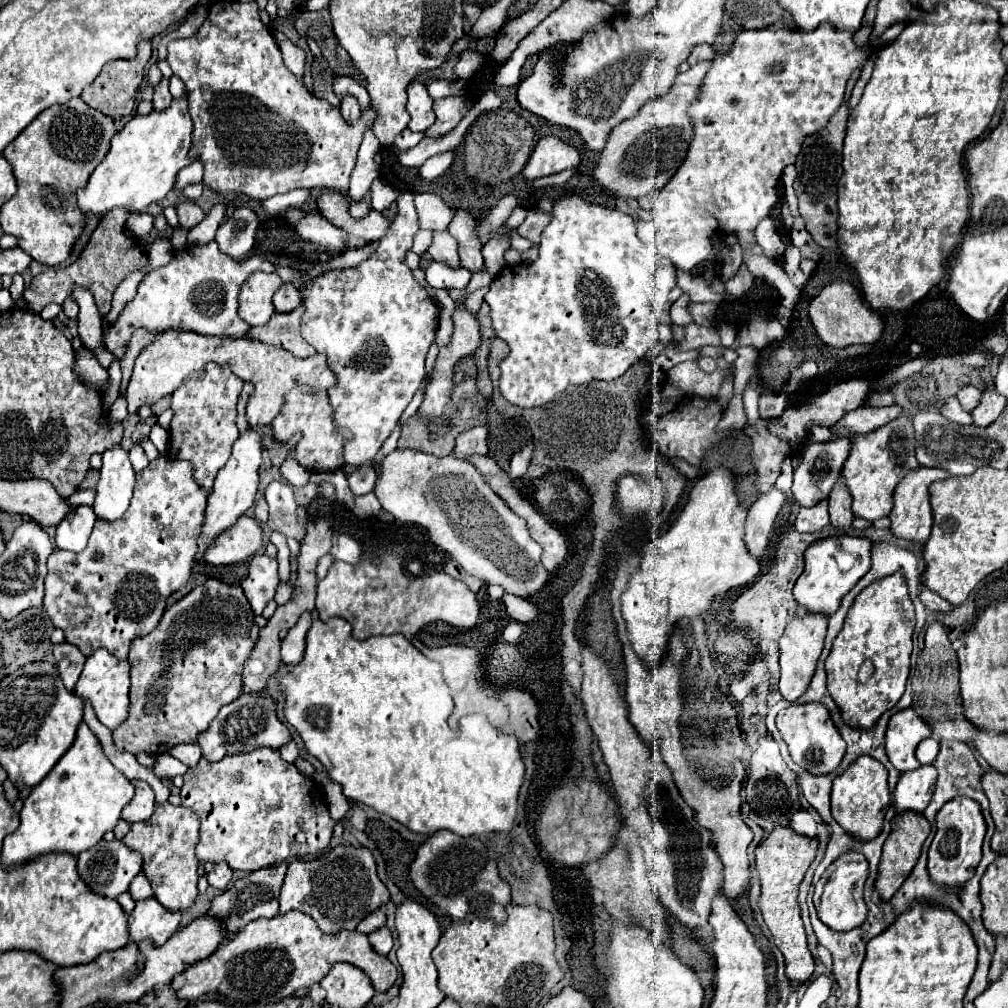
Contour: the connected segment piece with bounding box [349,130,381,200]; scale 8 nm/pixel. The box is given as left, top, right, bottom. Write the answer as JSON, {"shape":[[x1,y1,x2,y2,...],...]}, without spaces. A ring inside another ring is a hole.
{"shape":[[367,130,367,134,363,136,363,142,361,142,361,148,357,152,355,170,351,174,351,186,349,186,351,200,365,198,367,190,371,188,371,182,379,176,379,166,373,160,379,148,381,148,379,140,375,138,375,134,371,130]]}

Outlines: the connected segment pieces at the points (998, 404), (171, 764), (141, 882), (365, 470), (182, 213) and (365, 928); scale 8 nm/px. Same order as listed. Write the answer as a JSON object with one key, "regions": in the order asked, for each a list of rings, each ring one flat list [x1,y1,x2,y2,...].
{"regions":[[[987,388,983,392,983,398,981,398,979,406,971,412,975,426,983,426,983,428,989,426,991,422,995,422,999,418,999,414,1003,412,1005,406,1007,406,1007,398,1001,396,1001,394,997,394,995,390]],[[161,754,157,756,153,770,159,778,175,778,175,776,183,776,187,772,187,766,169,754]],[[143,872,131,882,129,892,131,892,133,900,147,900,147,898,153,896,153,888,151,888,151,884,147,882,147,876,145,876]],[[363,464,349,476,349,486,351,486,355,496,363,496,363,494,373,492,375,480,377,480,377,474,375,474,373,466,371,464]],[[185,200,185,202,179,202,175,208,177,208,179,224,181,224,183,228,193,228,193,226,197,226,197,224,205,218,205,212,203,212,195,202]],[[379,908,379,910,375,910,375,914,369,914,367,918,363,918,363,922,359,922,357,930,361,934,371,934,373,930,379,930,381,926,385,926,385,912,383,912,383,908]]]}

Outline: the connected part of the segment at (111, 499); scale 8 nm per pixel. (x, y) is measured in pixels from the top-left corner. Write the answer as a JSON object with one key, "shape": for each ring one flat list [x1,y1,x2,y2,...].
{"shape":[[115,446,103,454,103,466,95,488,93,510,99,520,115,522,123,516,131,502,135,486,135,470,127,452]]}

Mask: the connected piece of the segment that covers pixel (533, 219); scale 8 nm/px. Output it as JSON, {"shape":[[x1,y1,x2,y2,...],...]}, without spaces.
{"shape":[[529,210,527,218,523,220,523,224,517,228,519,236,531,240,533,244,539,244,539,238,541,238,541,232,545,230,547,222,551,220,551,214,545,214,541,210]]}

